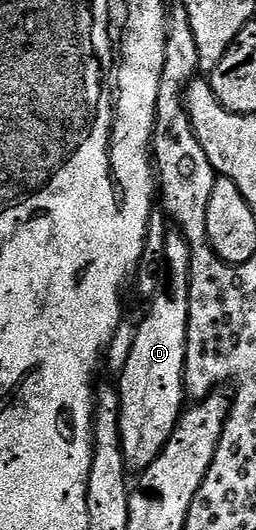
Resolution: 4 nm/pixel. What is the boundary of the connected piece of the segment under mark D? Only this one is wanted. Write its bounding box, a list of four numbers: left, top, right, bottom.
[115,229,191,473]

